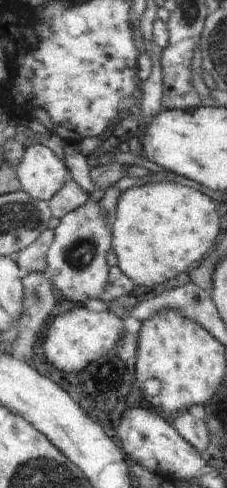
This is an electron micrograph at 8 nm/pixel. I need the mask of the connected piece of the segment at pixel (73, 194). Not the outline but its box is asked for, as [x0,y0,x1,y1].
[47,173,89,219]

